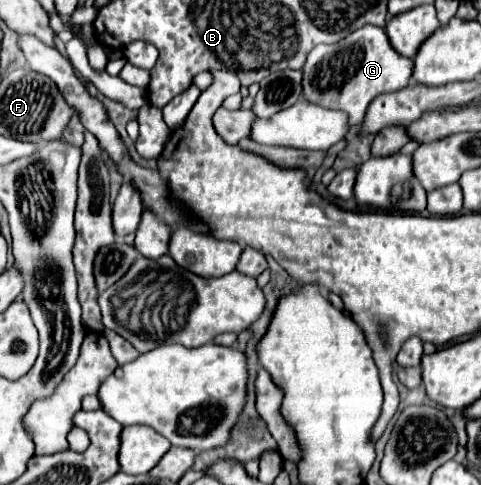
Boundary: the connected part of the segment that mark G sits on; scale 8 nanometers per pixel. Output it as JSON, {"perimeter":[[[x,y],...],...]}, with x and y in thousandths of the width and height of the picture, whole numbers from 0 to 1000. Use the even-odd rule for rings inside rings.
{"perimeter":[[[757,52],[699,93],[665,93],[644,105],[632,134],[628,196],[657,216],[719,229],[728,241],[728,258],[744,258],[757,249],[761,225],[778,200],[832,188],[848,175],[857,142],[861,126],[836,118],[815,101],[807,72],[794,56]]]}

